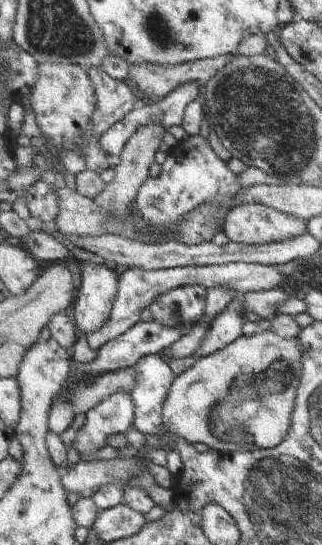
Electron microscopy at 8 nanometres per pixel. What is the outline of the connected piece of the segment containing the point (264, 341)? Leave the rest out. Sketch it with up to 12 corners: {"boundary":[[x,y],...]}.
{"boundary":[[271,330],[179,374],[163,437],[141,473],[165,513],[181,507],[143,456],[179,437],[225,452],[279,445],[304,352]]}

